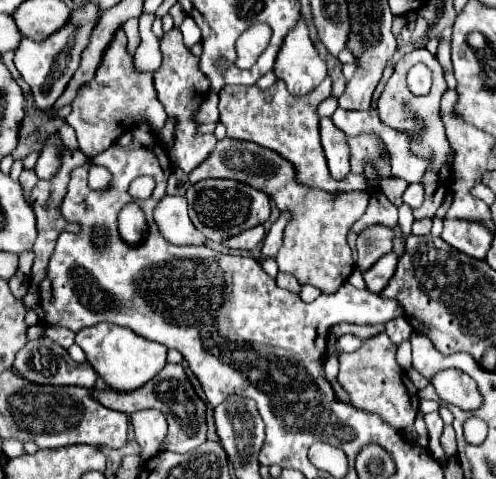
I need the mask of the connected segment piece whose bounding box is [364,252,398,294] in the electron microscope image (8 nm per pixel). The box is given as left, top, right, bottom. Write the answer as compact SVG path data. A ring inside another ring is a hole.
M388 252L370 270L364 272L364 280L366 280L366 286L368 286L370 292L374 292L374 294L382 292L382 288L390 280L390 276L394 276L396 262L398 262L398 254L396 252Z

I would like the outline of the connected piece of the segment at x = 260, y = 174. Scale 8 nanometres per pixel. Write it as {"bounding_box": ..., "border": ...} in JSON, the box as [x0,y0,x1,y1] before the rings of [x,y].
{"bounding_box":[190,138,370,292],"border":[[[224,138],[216,144],[216,148],[210,152],[210,156],[196,166],[190,174],[190,182],[198,182],[198,180],[206,180],[206,178],[230,178],[230,180],[238,180],[238,182],[250,182],[254,188],[266,192],[278,206],[278,210],[290,210],[294,214],[292,222],[286,226],[286,234],[284,234],[284,244],[282,250],[276,256],[278,268],[280,272],[288,272],[292,276],[298,278],[300,284],[312,284],[316,288],[320,288],[322,292],[336,292],[352,274],[354,270],[354,260],[352,260],[352,250],[348,246],[348,228],[364,214],[370,196],[364,192],[342,192],[338,194],[338,198],[332,198],[332,194],[324,192],[324,190],[310,190],[308,186],[298,186],[298,182],[294,182],[294,166],[290,166],[280,154],[274,154],[272,150],[266,150],[254,142],[242,142],[242,140],[232,140],[232,138]]]}

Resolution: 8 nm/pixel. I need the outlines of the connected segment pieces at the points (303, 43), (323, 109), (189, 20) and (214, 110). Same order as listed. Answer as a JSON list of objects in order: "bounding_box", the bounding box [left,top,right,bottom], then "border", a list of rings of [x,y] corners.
[{"bounding_box":[274,20,326,96],"border":[[[304,20],[286,36],[274,74],[286,82],[288,92],[294,96],[310,94],[326,78],[326,64],[320,60]]]},{"bounding_box":[317,96,338,117],"border":[[[330,96],[324,100],[317,108],[320,117],[331,117],[338,107],[338,99]]]},{"bounding_box":[180,16,202,46],"border":[[[186,16],[186,18],[184,18],[184,22],[182,22],[180,30],[182,30],[182,34],[184,34],[184,40],[188,42],[188,46],[194,46],[194,44],[198,44],[198,42],[200,42],[200,38],[202,38],[202,34],[200,34],[200,28],[196,26],[196,22],[194,22],[194,18],[192,18],[192,16]]]},{"bounding_box":[196,94,218,124],"border":[[[208,94],[208,98],[204,100],[204,104],[202,104],[196,118],[198,118],[200,124],[218,122],[218,96],[216,94]]]}]

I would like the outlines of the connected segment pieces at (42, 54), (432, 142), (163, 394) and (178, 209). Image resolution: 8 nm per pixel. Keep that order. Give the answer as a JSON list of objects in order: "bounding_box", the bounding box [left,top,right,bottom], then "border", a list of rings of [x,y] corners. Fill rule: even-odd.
[{"bounding_box":[14,2,98,110],"border":[[[84,2],[82,6],[74,8],[74,14],[68,22],[68,26],[64,26],[58,34],[52,34],[50,38],[46,38],[46,42],[34,42],[30,38],[24,38],[16,50],[14,56],[14,64],[18,68],[18,72],[24,76],[26,84],[32,90],[34,102],[40,110],[48,110],[54,106],[54,102],[62,96],[66,84],[70,82],[72,74],[78,68],[80,62],[80,54],[86,48],[86,42],[90,40],[90,30],[94,30],[94,22],[98,20],[98,6],[94,6],[94,2]]]},{"bounding_box":[378,48,454,220],"border":[[[418,48],[418,50],[412,50],[408,54],[404,54],[396,66],[394,66],[394,74],[390,76],[380,100],[378,100],[378,110],[380,110],[380,118],[382,122],[386,122],[388,126],[396,128],[396,130],[406,130],[406,132],[422,132],[420,140],[414,142],[412,150],[416,154],[426,154],[426,158],[432,160],[432,166],[430,170],[426,172],[426,178],[422,178],[424,186],[426,186],[426,200],[420,208],[414,210],[414,218],[416,220],[422,220],[422,218],[432,218],[434,212],[438,210],[438,206],[442,204],[448,188],[450,188],[450,168],[452,168],[452,160],[454,160],[454,150],[446,138],[446,132],[444,132],[444,124],[442,124],[442,118],[440,118],[440,98],[446,90],[446,80],[444,80],[444,74],[442,74],[442,66],[440,62],[436,60],[434,54],[430,54],[426,48]],[[414,64],[426,64],[428,68],[432,68],[434,72],[434,82],[432,82],[432,88],[426,96],[414,96],[408,86],[406,86],[406,74],[408,70],[414,66]]]},{"bounding_box":[94,364,208,454],"border":[[[166,364],[164,370],[154,380],[150,380],[146,386],[142,386],[134,392],[114,392],[114,390],[106,388],[106,390],[94,390],[94,396],[100,402],[104,402],[106,408],[126,412],[126,414],[134,414],[134,412],[146,410],[146,408],[160,410],[168,420],[168,436],[164,442],[164,450],[184,454],[184,452],[190,452],[206,442],[206,430],[208,430],[206,404],[194,392],[182,364]]]},{"bounding_box":[154,196,204,244],"border":[[[164,196],[154,210],[158,228],[172,244],[204,244],[204,236],[194,230],[194,224],[188,218],[186,198],[184,196]]]}]

